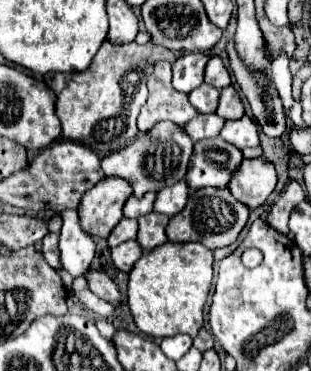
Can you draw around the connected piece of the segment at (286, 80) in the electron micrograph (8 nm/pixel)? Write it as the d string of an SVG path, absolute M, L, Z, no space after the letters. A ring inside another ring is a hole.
M284 52L280 56L276 56L272 60L272 66L270 66L270 72L272 72L272 82L284 102L284 108L290 108L292 106L292 74L290 74L290 56L284 56Z

